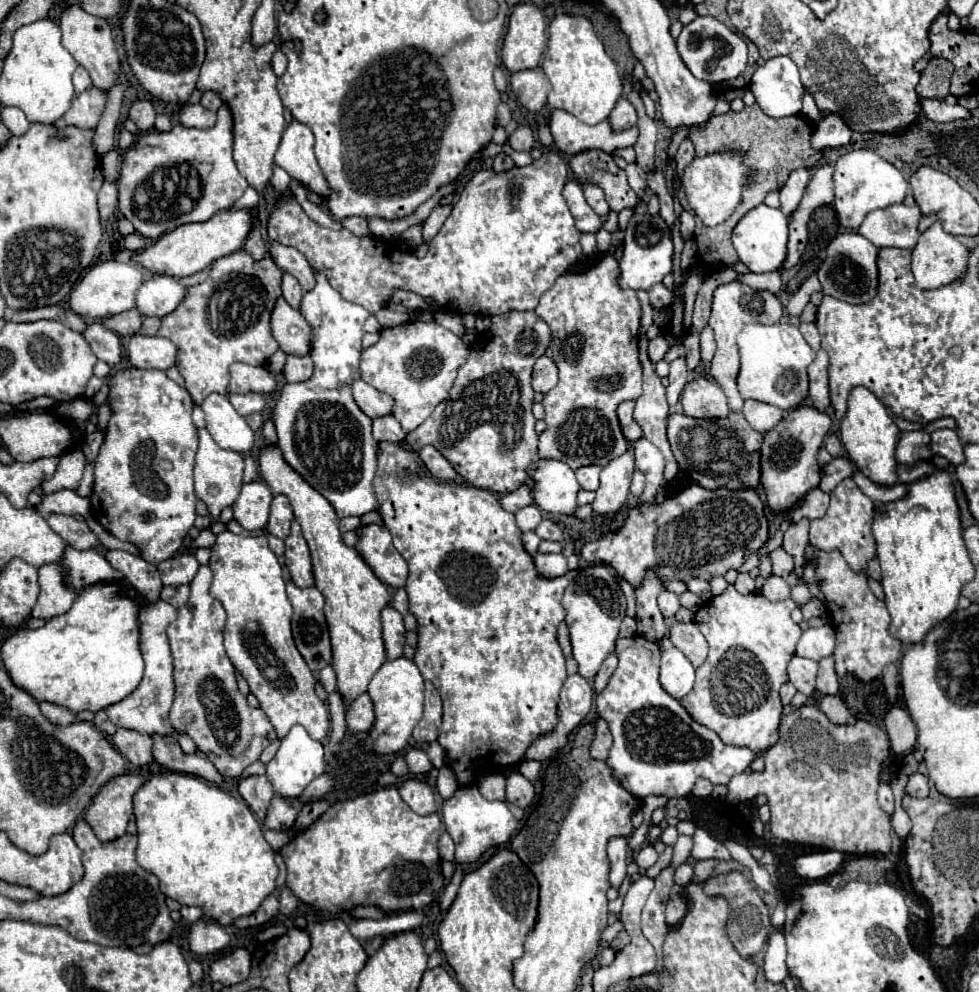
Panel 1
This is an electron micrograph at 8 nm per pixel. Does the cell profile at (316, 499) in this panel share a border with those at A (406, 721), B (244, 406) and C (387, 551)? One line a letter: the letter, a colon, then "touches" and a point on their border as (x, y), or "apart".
A: touches (374, 675)
B: apart
C: touches (372, 569)

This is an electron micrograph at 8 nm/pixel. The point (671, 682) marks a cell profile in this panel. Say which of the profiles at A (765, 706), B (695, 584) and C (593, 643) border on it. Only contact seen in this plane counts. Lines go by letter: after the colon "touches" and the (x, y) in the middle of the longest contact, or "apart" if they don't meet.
A: touches (692, 686)
B: apart
C: apart

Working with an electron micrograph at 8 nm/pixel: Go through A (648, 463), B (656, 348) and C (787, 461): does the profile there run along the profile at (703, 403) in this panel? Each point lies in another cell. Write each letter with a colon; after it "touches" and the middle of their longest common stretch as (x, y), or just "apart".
A: apart
B: apart
C: apart

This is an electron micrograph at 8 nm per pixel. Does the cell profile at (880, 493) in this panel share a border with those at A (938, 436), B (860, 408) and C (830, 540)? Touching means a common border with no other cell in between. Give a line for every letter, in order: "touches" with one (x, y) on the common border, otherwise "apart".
A: apart
B: touches (874, 481)
C: touches (862, 491)

